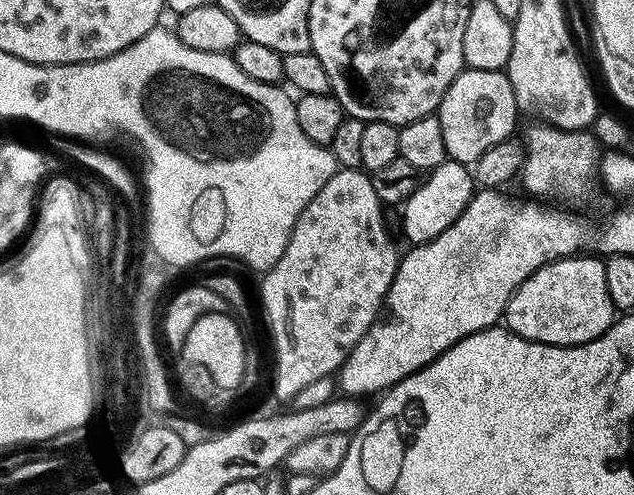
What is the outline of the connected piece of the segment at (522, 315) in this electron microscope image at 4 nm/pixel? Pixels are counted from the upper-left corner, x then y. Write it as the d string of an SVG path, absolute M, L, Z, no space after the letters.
M589 253L556 259L539 268L507 301L504 326L519 337L556 347L578 347L597 339L615 322L611 293L607 293L604 262Z

